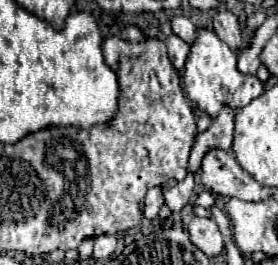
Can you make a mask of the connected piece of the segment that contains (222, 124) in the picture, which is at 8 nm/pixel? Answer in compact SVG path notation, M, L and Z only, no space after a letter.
M225 107L219 117L213 121L213 125L201 133L195 139L195 145L191 149L191 157L189 157L189 171L197 171L201 167L201 159L205 155L205 151L209 151L209 147L221 147L225 151L231 149L231 141L233 141L233 109Z

